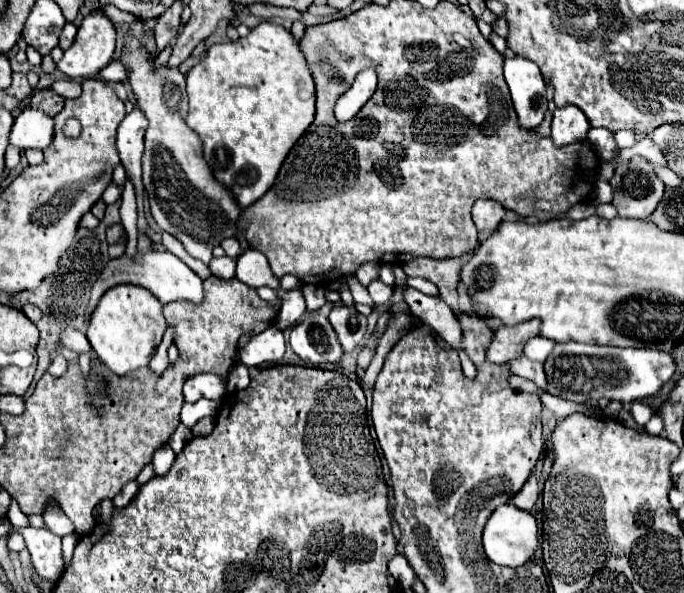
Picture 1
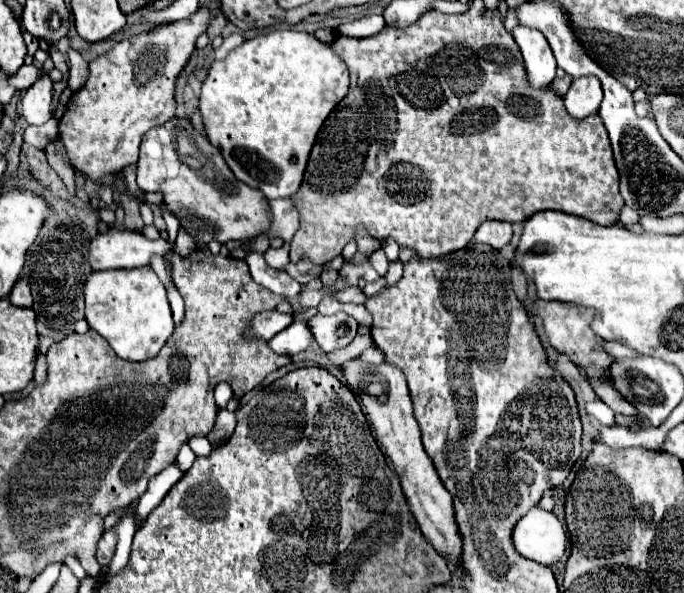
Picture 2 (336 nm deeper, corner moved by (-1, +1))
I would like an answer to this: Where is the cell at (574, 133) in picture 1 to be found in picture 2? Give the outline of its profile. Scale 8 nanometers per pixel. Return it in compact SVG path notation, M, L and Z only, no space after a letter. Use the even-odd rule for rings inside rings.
M580 77L574 79L568 93L564 95L564 107L570 117L584 119L598 113L598 105L602 103L602 87L596 77Z

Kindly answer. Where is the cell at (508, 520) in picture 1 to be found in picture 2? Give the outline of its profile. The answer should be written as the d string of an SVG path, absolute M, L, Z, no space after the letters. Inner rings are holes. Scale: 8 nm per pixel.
M534 507L514 525L512 545L522 557L552 565L564 555L566 531L554 513Z

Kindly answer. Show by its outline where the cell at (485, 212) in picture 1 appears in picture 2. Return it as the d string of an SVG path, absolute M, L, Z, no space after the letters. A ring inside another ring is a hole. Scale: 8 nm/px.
M484 221L478 227L478 233L474 235L474 239L478 243L486 243L494 249L502 249L512 239L512 225L502 223L502 221Z

